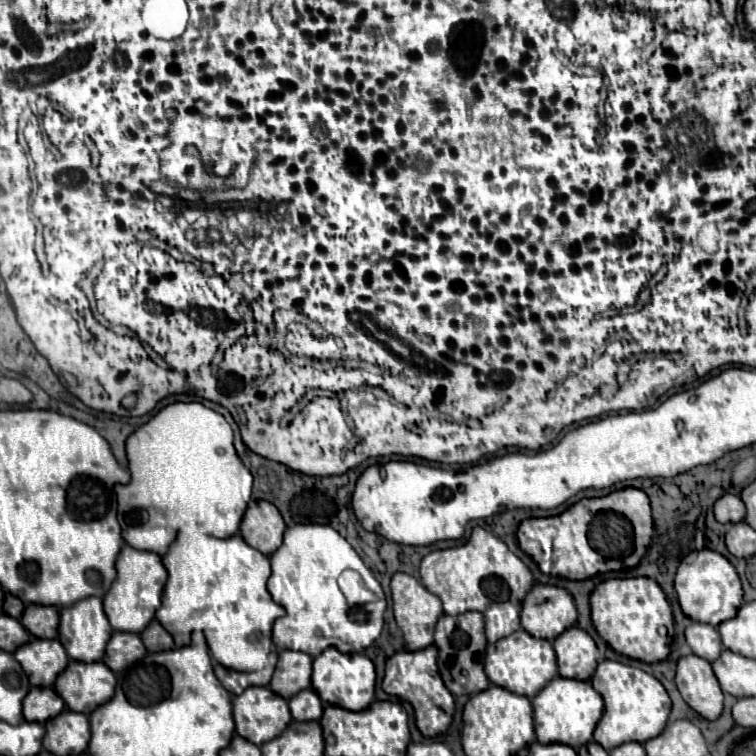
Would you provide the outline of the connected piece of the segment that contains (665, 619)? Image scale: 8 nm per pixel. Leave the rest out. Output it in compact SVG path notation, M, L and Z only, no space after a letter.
M633 577L612 578L599 583L591 595L591 615L597 633L615 651L645 663L657 663L669 655L675 621L667 597L657 581Z

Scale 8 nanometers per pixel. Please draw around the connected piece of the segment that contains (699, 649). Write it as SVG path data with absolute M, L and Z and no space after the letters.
M693 621L693 623L685 629L685 637L687 637L687 643L689 643L691 651L693 651L695 655L701 655L703 659L715 661L715 659L721 655L721 651L723 651L719 631L717 631L713 625Z

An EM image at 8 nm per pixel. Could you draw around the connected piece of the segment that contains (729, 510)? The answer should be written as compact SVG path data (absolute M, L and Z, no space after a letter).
M723 495L721 499L717 499L713 511L715 519L723 525L739 523L745 517L745 503L737 495Z

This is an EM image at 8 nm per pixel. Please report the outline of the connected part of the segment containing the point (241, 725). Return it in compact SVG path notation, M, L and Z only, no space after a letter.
M249 687L233 697L233 717L237 733L261 745L281 735L291 721L291 711L287 701L269 687Z

